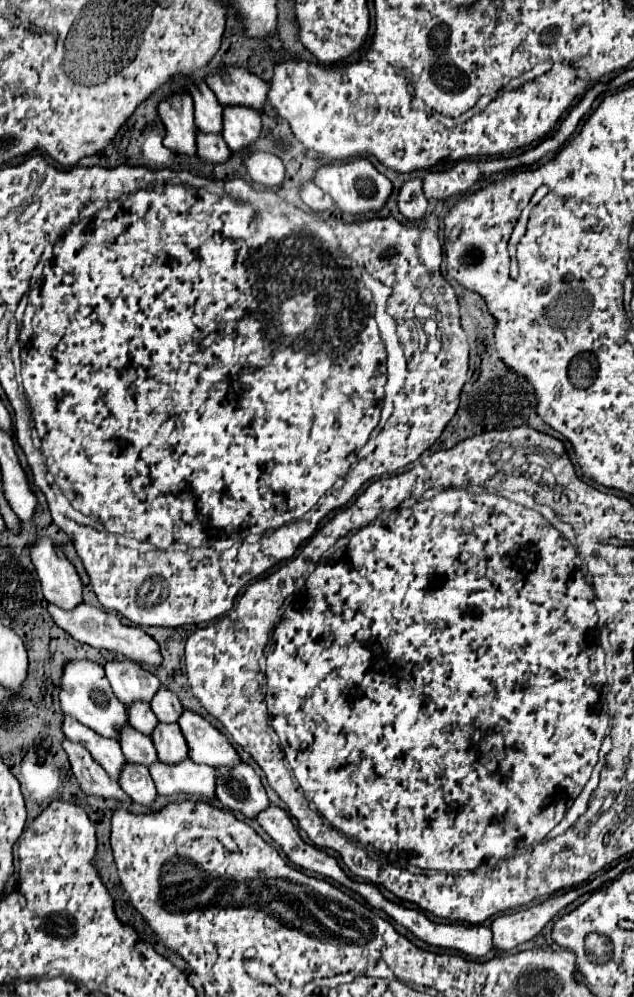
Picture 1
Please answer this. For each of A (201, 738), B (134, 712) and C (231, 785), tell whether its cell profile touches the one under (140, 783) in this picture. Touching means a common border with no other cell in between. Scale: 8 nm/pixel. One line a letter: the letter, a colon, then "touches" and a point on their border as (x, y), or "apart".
A: apart
B: apart
C: apart

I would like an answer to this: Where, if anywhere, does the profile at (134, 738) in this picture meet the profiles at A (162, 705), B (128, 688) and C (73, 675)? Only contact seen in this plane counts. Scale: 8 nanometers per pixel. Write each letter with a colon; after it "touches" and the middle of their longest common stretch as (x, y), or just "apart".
A: apart
B: apart
C: touches (121, 730)

